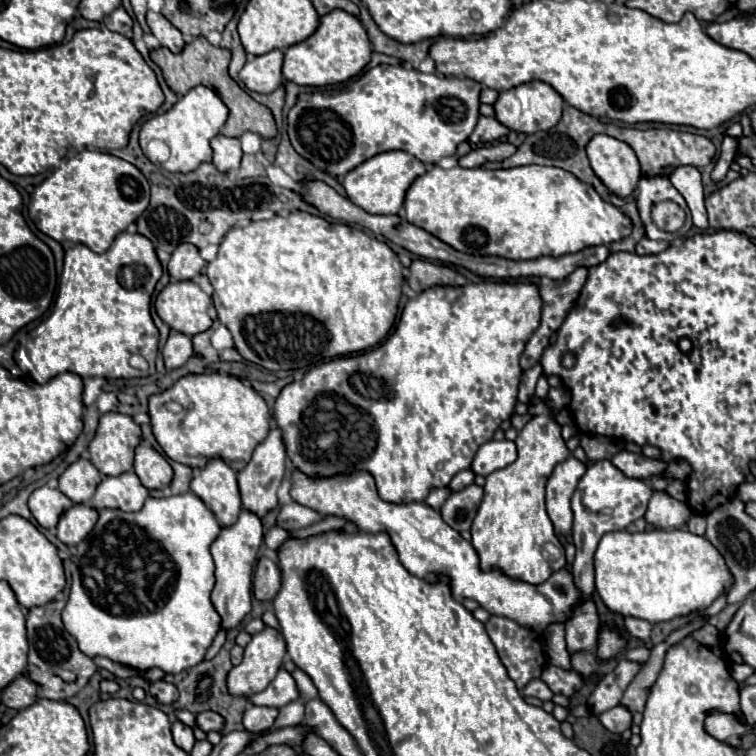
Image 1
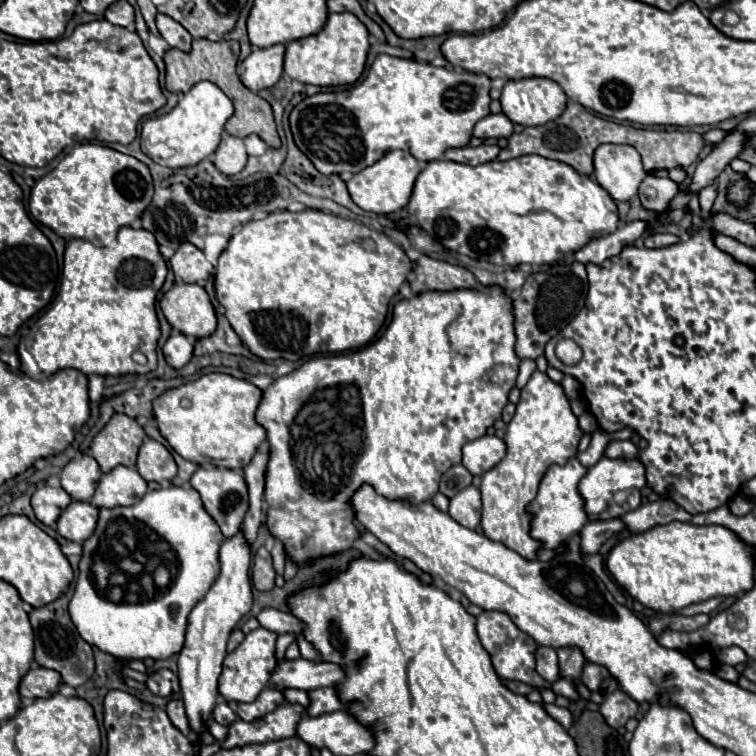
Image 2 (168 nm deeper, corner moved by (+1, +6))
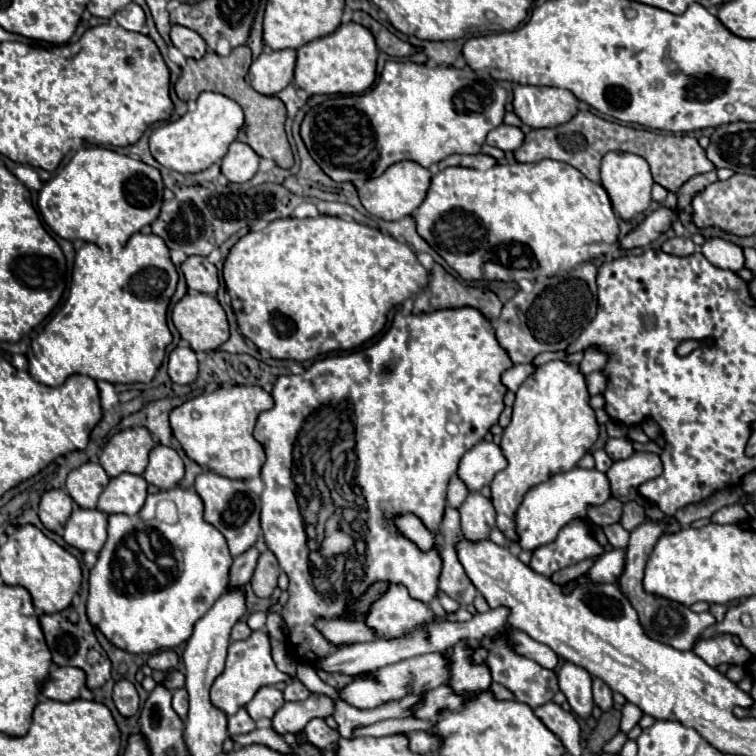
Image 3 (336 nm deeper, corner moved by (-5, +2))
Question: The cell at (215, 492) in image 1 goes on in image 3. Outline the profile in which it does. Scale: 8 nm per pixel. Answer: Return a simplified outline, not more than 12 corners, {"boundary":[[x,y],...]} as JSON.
{"boundary":[[202,472],[204,520],[230,554],[260,536],[260,496],[244,480]]}

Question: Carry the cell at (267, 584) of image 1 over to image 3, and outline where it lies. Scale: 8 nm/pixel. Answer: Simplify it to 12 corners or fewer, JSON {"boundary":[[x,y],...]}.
{"boundary":[[270,550],[260,554],[250,580],[254,594],[270,598],[278,566]]}

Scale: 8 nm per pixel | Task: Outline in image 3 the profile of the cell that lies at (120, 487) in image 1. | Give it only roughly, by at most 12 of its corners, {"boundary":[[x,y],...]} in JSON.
{"boundary":[[136,474],[110,480],[98,500],[106,514],[136,514],[148,482]]}

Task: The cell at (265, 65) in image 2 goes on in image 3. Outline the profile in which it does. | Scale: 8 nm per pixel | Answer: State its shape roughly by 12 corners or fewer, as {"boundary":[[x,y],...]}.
{"boundary":[[264,50],[248,70],[266,96],[294,78],[294,50]]}

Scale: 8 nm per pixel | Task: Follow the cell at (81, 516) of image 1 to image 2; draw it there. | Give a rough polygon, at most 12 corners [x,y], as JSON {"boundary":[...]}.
{"boundary":[[72,500],[56,532],[84,544],[92,536],[98,508]]}

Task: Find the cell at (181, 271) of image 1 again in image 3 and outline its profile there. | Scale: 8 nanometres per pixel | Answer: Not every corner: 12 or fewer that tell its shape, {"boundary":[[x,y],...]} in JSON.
{"boundary":[[208,258],[182,262],[188,288],[216,294],[218,270]]}

